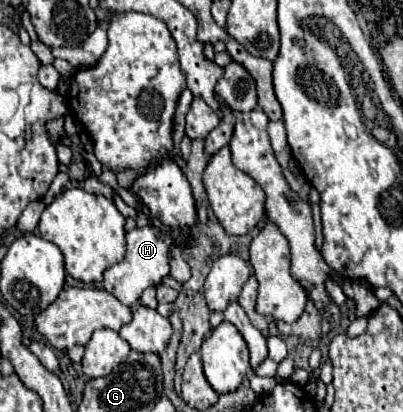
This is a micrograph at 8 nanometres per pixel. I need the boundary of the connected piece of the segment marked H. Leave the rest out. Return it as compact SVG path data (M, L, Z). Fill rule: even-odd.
M147 225L141 229L137 227L137 229L129 231L125 237L125 245L127 245L125 259L121 263L115 263L113 267L109 267L103 275L105 291L115 295L127 307L135 305L139 301L141 293L149 285L159 285L163 281L163 277L169 275L169 245L171 243L175 243L175 239L157 227Z

